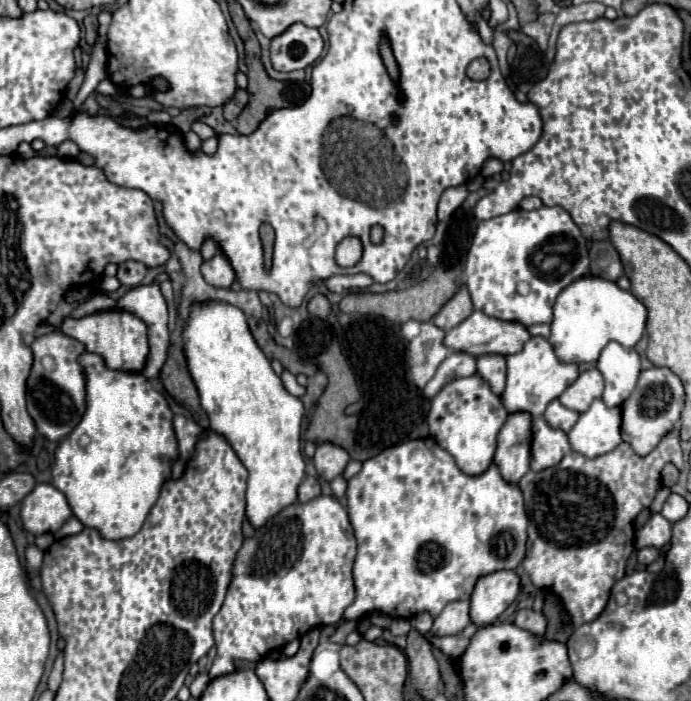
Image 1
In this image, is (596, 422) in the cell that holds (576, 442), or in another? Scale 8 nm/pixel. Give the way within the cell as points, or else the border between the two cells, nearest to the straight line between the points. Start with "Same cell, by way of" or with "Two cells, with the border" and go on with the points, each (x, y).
Same cell, by way of (582, 433)

